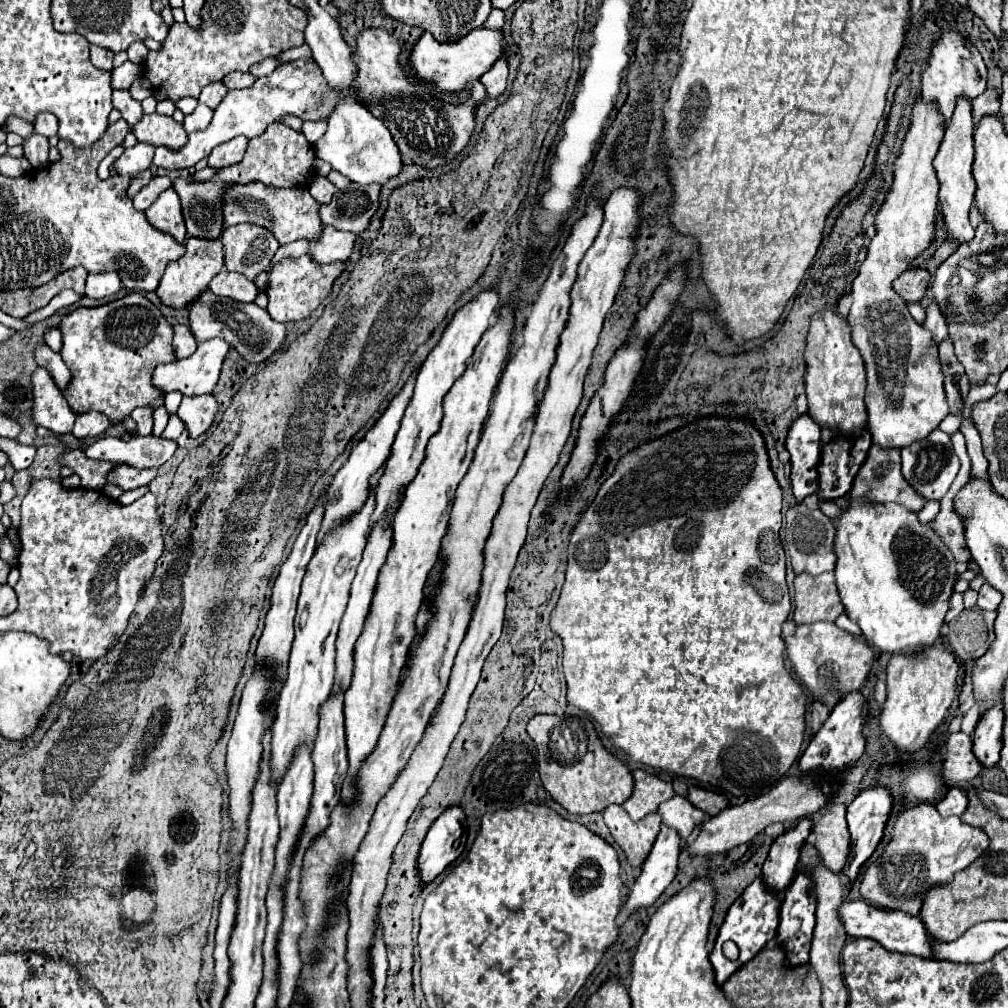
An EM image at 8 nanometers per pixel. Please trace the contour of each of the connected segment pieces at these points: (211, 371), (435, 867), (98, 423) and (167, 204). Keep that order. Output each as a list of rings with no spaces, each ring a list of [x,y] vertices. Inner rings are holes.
[[[207,339],[197,345],[197,351],[189,359],[177,359],[173,363],[159,365],[153,373],[153,385],[161,387],[165,393],[169,393],[169,391],[181,391],[183,395],[211,393],[219,381],[221,365],[223,365],[229,349],[231,349],[229,343],[225,343],[223,339]]]
[[[449,807],[449,811],[441,813],[431,825],[417,857],[421,883],[431,883],[449,863],[461,855],[463,847],[455,847],[455,841],[465,835],[463,821],[463,811],[459,807]]]
[[[83,413],[83,415],[77,415],[73,435],[97,435],[99,437],[109,427],[113,427],[113,423],[103,413]]]
[[[167,189],[161,193],[161,197],[157,199],[157,203],[153,203],[153,207],[149,207],[145,211],[149,223],[153,227],[157,227],[163,233],[173,235],[179,243],[185,241],[187,237],[187,229],[185,229],[185,221],[181,215],[181,199],[177,195],[177,191]]]

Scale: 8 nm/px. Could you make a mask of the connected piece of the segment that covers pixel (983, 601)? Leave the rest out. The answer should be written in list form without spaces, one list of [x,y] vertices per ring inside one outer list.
[[[985,583],[979,591],[979,599],[977,599],[977,607],[979,609],[991,609],[995,611],[997,605],[1001,603],[1001,593],[997,589],[993,589],[989,583]]]

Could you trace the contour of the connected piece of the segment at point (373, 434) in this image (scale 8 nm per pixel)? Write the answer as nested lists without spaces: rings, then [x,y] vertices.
[[[419,367],[413,369],[413,373],[409,375],[409,379],[405,381],[403,389],[389,401],[389,405],[385,407],[385,411],[379,415],[379,419],[375,421],[375,425],[365,433],[365,437],[353,447],[351,455],[349,455],[349,461],[339,469],[339,473],[333,477],[333,483],[329,487],[329,507],[325,507],[325,523],[321,527],[321,535],[317,537],[317,545],[321,543],[325,531],[335,525],[339,519],[345,519],[349,517],[353,511],[357,511],[361,507],[361,503],[365,503],[365,495],[367,495],[367,489],[369,489],[369,475],[373,475],[373,471],[377,471],[377,467],[381,467],[381,463],[385,463],[385,459],[389,457],[391,453],[391,445],[393,445],[393,439],[399,431],[399,425],[401,425],[401,419],[403,419],[403,413],[405,413],[405,407],[409,403],[409,397],[413,395],[413,383],[415,383],[415,377],[417,377],[417,371]]]

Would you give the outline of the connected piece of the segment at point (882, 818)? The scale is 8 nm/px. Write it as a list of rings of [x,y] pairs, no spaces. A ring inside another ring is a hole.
[[[873,787],[873,789],[863,789],[853,803],[847,805],[847,823],[849,823],[849,833],[851,833],[851,847],[849,847],[849,857],[847,863],[843,867],[843,875],[849,879],[849,883],[853,883],[863,867],[863,863],[873,855],[881,835],[883,835],[883,827],[887,823],[891,811],[891,795],[885,787]]]

